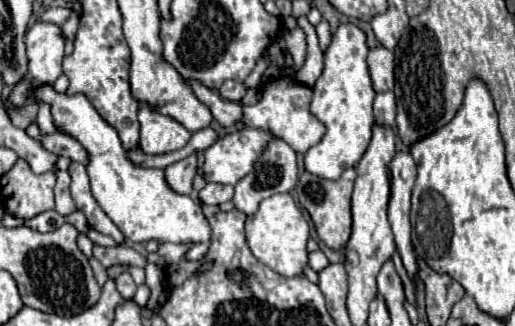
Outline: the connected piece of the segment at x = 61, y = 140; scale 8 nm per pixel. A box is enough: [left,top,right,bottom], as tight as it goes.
[26,122,88,164]

